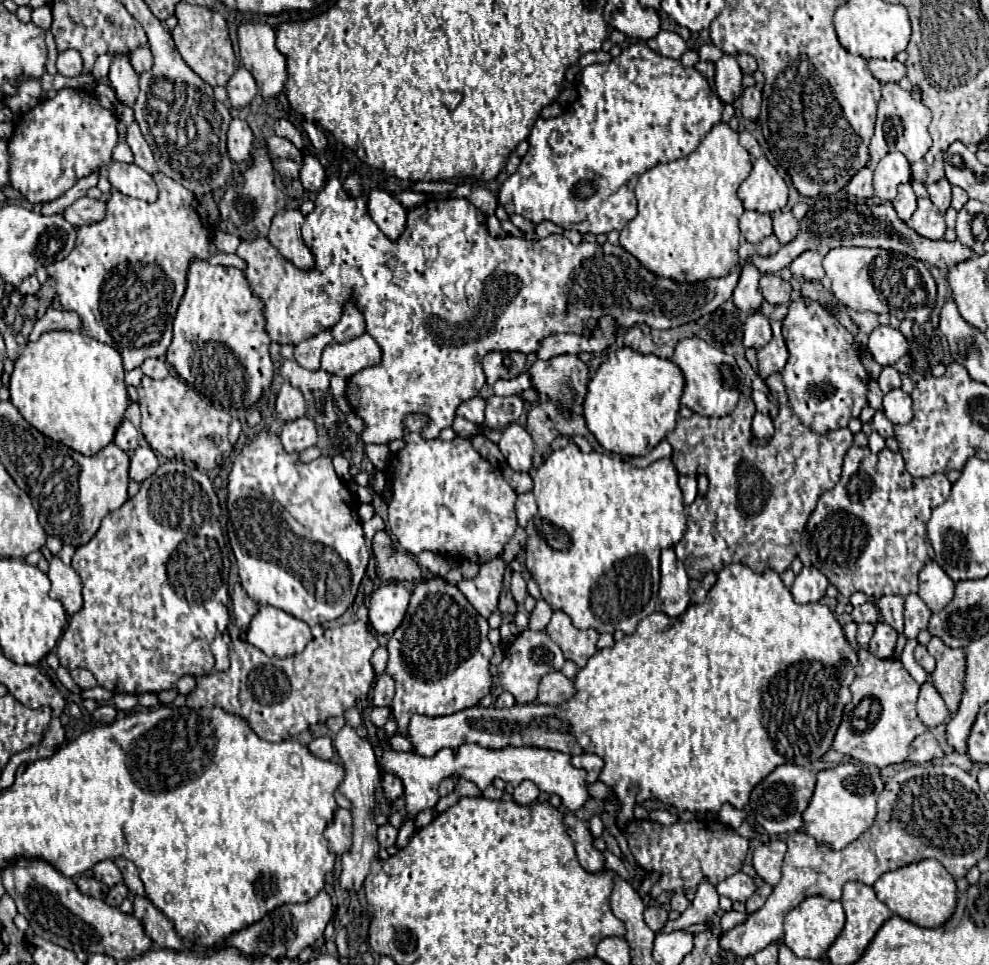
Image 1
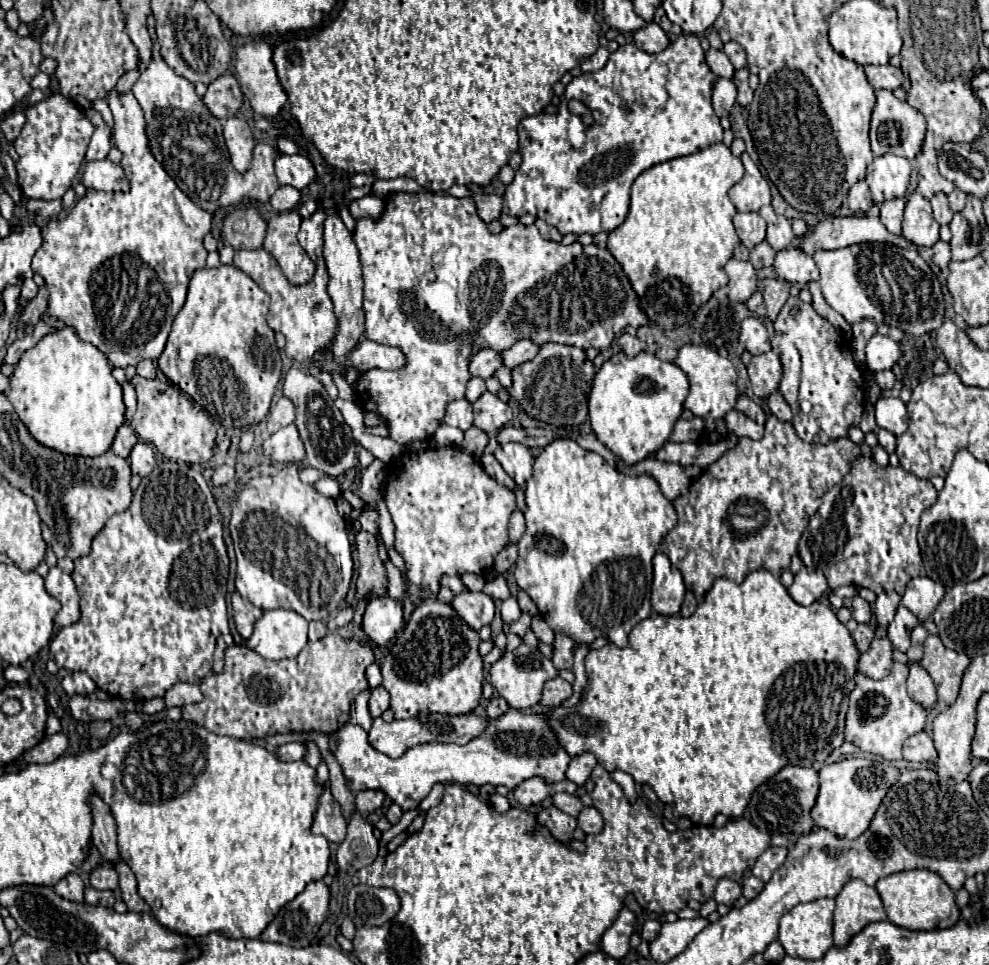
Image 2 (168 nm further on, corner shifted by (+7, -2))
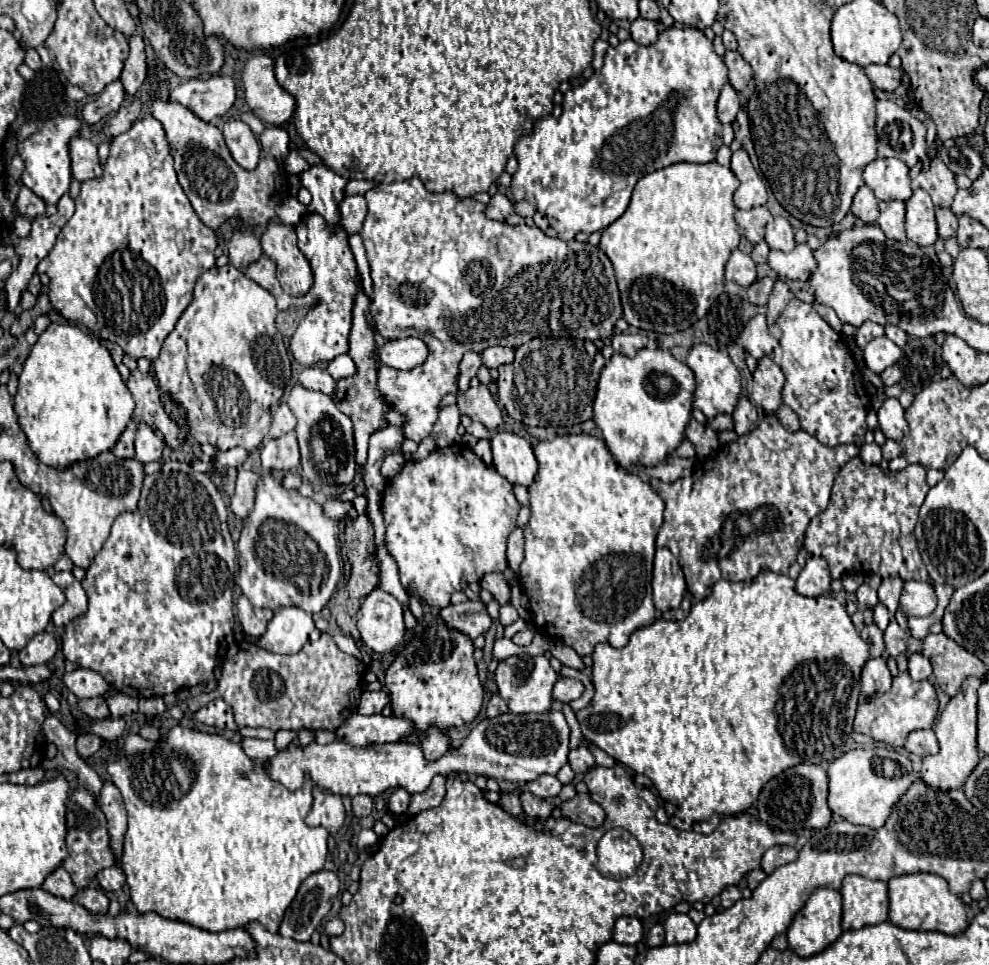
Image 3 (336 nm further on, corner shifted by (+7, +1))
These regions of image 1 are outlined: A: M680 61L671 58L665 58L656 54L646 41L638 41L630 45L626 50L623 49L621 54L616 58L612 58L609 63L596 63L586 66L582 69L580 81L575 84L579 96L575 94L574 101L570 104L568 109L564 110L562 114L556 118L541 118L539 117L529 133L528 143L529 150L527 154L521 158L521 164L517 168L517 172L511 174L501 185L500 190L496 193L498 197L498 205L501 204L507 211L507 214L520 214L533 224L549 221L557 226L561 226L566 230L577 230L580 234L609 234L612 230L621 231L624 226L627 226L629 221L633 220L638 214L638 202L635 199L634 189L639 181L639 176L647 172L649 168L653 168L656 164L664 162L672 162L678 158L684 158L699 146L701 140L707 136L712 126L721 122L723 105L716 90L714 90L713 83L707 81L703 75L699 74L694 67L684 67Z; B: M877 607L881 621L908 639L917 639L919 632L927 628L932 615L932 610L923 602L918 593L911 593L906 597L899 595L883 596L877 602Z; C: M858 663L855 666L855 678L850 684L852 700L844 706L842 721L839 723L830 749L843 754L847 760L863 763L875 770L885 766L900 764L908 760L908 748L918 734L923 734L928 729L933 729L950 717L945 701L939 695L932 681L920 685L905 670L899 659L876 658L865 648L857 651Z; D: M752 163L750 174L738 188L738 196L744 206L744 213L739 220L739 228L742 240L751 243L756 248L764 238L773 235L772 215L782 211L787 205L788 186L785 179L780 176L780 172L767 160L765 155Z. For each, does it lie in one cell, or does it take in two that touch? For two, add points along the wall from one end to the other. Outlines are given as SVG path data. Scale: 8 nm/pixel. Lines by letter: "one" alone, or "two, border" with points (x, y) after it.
A: one
B: two, border (904, 597), (903, 615), (902, 632)
C: two, border (920, 685), (915, 708), (918, 719), (927, 729)
D: two, border (744, 210), (761, 211), (771, 215)

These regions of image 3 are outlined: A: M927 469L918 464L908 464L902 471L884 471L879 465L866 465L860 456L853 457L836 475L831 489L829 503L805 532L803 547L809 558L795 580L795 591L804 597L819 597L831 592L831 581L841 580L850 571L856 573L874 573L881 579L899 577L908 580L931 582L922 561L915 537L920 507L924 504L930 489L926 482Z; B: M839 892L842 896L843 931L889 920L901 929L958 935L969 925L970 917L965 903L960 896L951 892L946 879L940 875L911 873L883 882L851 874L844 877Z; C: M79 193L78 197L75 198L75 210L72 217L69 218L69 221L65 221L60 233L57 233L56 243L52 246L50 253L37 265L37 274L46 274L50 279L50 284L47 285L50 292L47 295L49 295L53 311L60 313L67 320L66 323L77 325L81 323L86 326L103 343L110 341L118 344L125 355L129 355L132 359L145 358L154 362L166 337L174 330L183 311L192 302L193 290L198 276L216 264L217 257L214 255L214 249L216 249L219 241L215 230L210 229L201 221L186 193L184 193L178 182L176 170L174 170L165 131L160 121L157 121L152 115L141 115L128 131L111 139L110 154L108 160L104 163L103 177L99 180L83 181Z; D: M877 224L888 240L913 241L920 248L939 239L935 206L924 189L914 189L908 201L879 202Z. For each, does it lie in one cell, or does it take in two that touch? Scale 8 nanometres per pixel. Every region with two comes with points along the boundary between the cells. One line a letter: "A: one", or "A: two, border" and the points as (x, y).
A: two, border (809, 556), (821, 556), (827, 563), (828, 572), (833, 579)
B: two, border (887, 882), (888, 901), (889, 919)
C: one
D: two, border (905, 201), (904, 232), (908, 240)

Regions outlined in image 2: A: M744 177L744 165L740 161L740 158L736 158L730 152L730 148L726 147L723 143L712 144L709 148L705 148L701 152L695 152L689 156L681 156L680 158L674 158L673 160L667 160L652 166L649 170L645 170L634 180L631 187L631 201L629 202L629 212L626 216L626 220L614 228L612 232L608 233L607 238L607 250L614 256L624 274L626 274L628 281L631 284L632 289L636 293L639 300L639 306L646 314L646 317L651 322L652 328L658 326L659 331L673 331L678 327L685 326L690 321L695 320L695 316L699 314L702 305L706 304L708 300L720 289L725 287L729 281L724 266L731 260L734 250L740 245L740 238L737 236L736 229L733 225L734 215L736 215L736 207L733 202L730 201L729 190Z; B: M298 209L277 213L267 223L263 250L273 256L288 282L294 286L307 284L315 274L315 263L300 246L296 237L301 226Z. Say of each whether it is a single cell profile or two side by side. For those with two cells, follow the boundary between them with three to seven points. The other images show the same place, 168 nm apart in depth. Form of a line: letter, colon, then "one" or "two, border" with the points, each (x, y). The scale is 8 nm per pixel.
A: one
B: one

